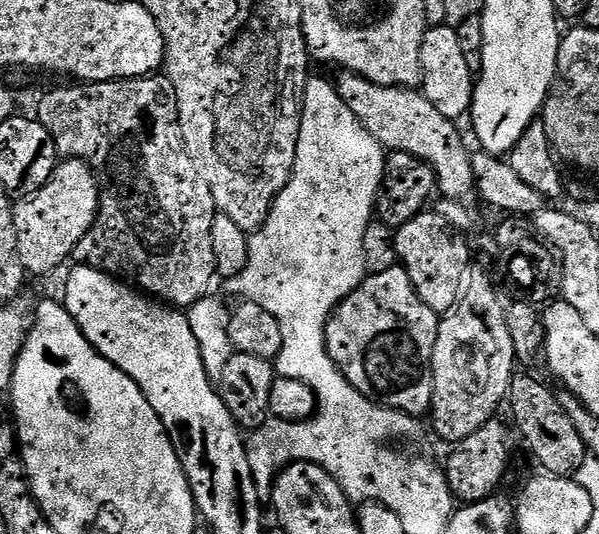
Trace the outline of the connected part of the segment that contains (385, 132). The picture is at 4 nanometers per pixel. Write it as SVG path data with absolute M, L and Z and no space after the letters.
M352 71L337 74L336 92L342 97L346 109L378 141L385 152L401 151L418 157L436 175L439 194L445 200L468 201L476 195L476 178L472 169L472 155L460 136L453 120L442 117L434 105L419 90L410 87L383 87L366 81Z

